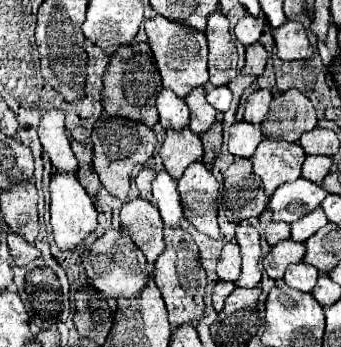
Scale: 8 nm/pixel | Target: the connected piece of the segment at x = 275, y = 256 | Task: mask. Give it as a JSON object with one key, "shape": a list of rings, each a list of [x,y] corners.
{"shape":[[[283,240],[279,244],[275,244],[269,254],[263,258],[263,268],[269,274],[269,278],[273,280],[281,280],[285,274],[285,268],[289,264],[297,264],[301,262],[305,256],[305,246],[301,242],[293,242],[293,240]]]}

